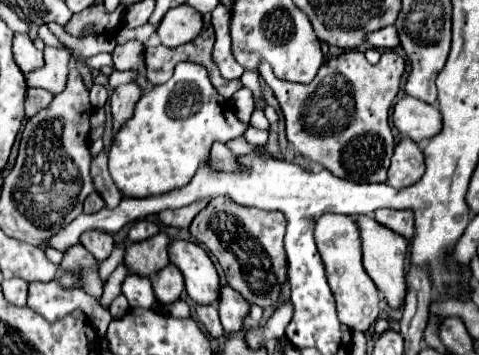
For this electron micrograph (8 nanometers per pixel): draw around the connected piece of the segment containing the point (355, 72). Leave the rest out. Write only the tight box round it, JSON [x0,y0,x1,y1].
[259,50,405,182]

